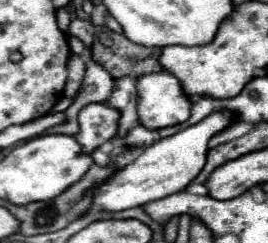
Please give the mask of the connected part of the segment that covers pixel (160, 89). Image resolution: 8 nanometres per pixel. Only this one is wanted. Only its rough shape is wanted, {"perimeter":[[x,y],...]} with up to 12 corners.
{"perimeter":[[167,71],[137,79],[147,129],[189,119],[191,101]]}

